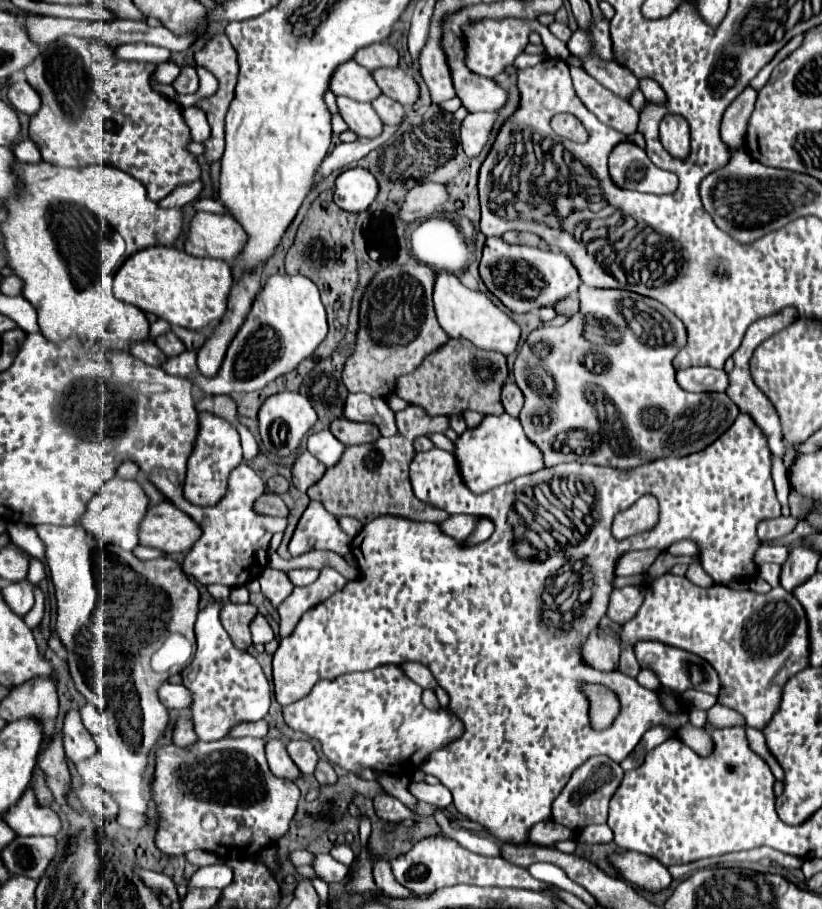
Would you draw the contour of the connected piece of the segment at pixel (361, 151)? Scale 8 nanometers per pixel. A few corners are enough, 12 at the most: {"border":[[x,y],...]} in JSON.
{"border":[[384,126],[378,138],[338,144],[320,164],[316,184],[370,150],[382,146],[398,128]]}

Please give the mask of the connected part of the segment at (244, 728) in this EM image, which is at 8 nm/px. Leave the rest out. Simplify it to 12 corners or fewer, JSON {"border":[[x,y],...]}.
{"border":[[266,721],[242,722],[229,737],[264,738],[268,732]]}

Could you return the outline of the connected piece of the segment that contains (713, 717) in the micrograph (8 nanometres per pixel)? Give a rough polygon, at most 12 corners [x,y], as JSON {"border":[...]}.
{"border":[[716,703],[706,723],[715,728],[744,725],[737,711]]}

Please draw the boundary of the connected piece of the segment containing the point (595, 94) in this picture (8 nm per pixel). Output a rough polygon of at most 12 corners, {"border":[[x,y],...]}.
{"border":[[570,68],[584,106],[612,118],[618,132],[636,132],[638,112],[586,70]]}

